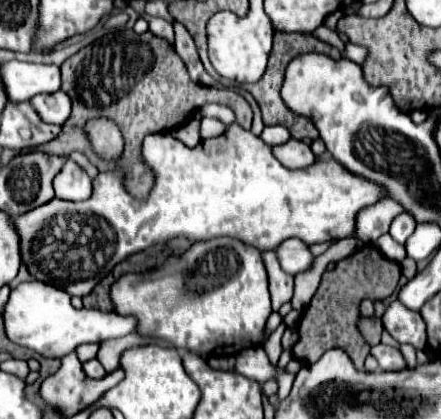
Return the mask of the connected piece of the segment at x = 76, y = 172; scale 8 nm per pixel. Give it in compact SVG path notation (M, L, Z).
M67 160L65 168L53 180L55 196L61 200L87 200L93 194L93 182L73 160Z

